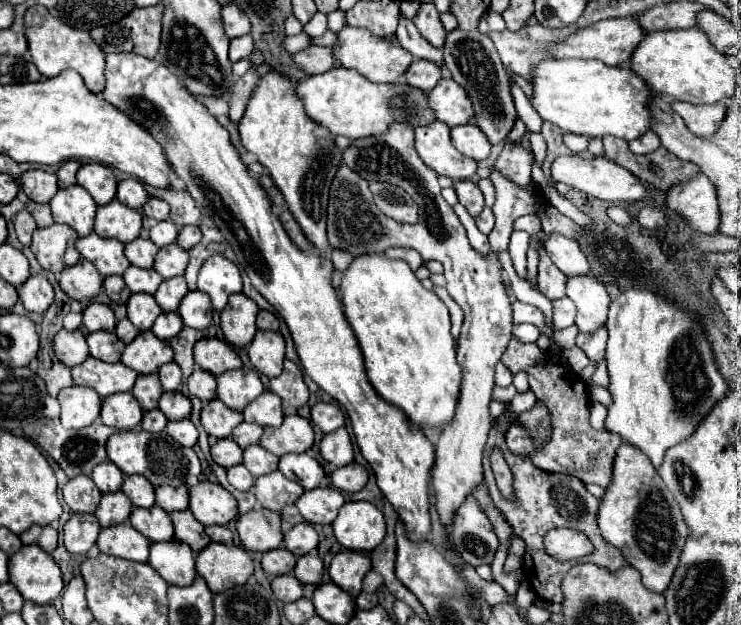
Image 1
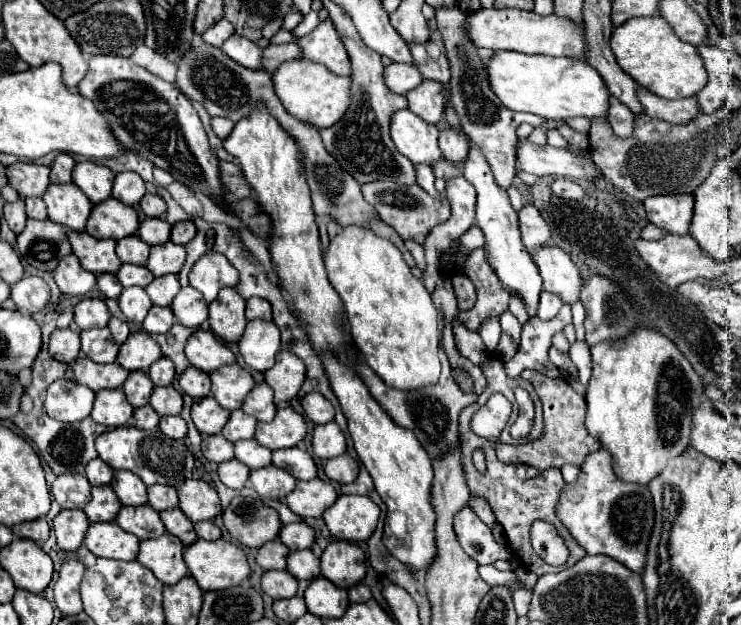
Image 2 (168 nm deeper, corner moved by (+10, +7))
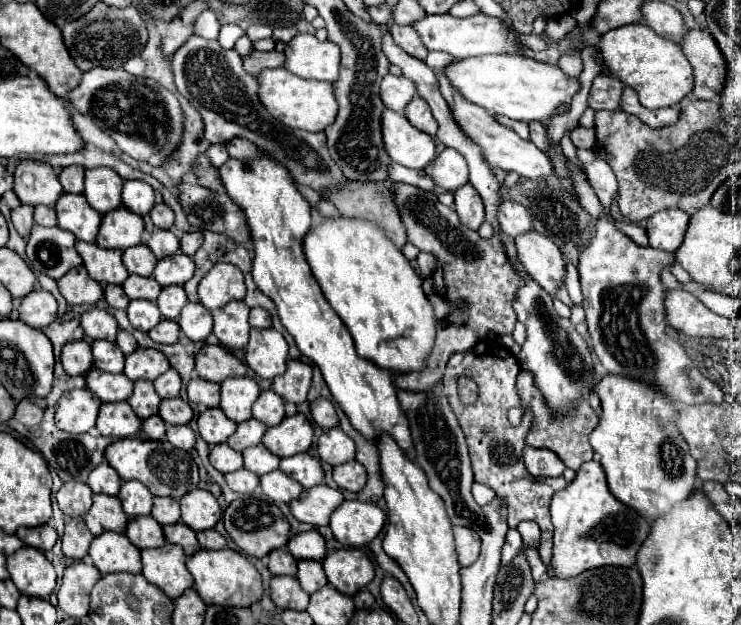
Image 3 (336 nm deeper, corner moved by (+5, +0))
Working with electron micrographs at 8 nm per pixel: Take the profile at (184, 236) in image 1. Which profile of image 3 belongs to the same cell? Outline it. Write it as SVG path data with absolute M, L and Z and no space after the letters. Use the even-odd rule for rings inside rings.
M188 232L180 240L180 250L188 256L194 256L200 246L202 246L202 232Z

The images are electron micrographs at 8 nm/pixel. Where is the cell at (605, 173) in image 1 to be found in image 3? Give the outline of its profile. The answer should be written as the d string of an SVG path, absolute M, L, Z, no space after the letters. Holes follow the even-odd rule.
M438 72L438 84L440 84L440 92L444 96L444 100L448 102L450 106L450 112L452 112L452 118L456 120L456 124L460 126L460 130L474 142L480 146L482 150L482 156L486 158L486 162L492 166L492 168L502 168L502 170L514 170L518 172L520 176L526 176L526 178L546 178L546 176L552 176L554 174L554 168L550 164L550 158L540 150L536 148L532 142L526 142L522 140L518 134L514 134L514 130L502 126L490 112L482 110L480 106L474 106L470 102L466 102L458 90L454 90L450 86L450 82L446 80L446 76L442 72Z

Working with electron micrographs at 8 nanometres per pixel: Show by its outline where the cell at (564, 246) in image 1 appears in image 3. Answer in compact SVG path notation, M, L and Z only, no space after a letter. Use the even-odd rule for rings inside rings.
M502 198L502 206L498 210L498 226L502 226L502 232L508 238L516 238L518 234L532 230L532 220L522 204L510 198Z

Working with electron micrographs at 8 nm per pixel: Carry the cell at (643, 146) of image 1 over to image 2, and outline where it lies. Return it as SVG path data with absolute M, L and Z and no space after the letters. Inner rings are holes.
M611 97L611 109L609 109L609 123L613 127L613 131L619 137L629 137L633 135L633 123L635 123L635 115L621 105L615 97Z

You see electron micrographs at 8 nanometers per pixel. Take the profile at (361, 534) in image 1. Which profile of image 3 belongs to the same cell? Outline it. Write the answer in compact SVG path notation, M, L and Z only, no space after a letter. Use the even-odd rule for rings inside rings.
M344 500L330 518L332 534L344 546L364 546L372 542L386 522L384 510L360 500Z

